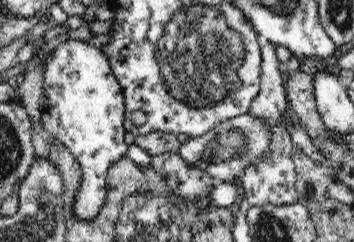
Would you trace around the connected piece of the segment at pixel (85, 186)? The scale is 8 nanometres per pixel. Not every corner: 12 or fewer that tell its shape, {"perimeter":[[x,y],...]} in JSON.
{"perimeter":[[108,54],[49,55],[39,123],[79,164],[73,211],[105,204],[127,155],[125,94]]}

